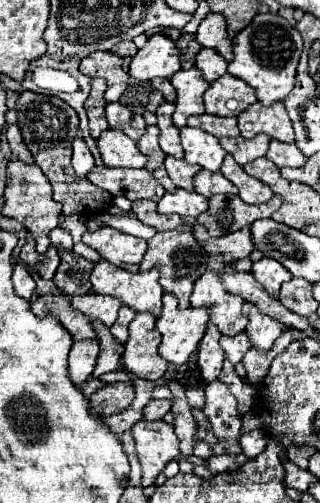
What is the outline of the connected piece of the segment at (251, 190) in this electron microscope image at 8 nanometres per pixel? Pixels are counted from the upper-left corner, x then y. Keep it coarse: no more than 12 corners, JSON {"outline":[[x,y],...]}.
{"outline":[[224,157],[220,171],[238,187],[246,203],[268,201],[274,195],[266,183]]}

